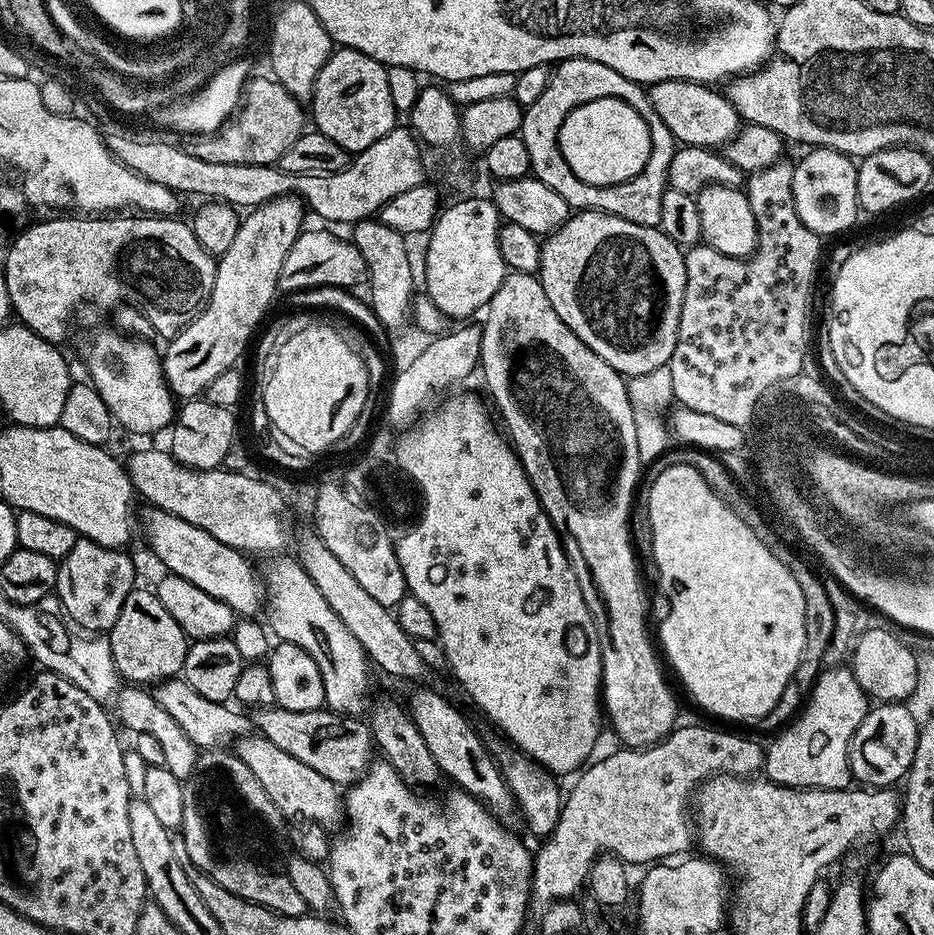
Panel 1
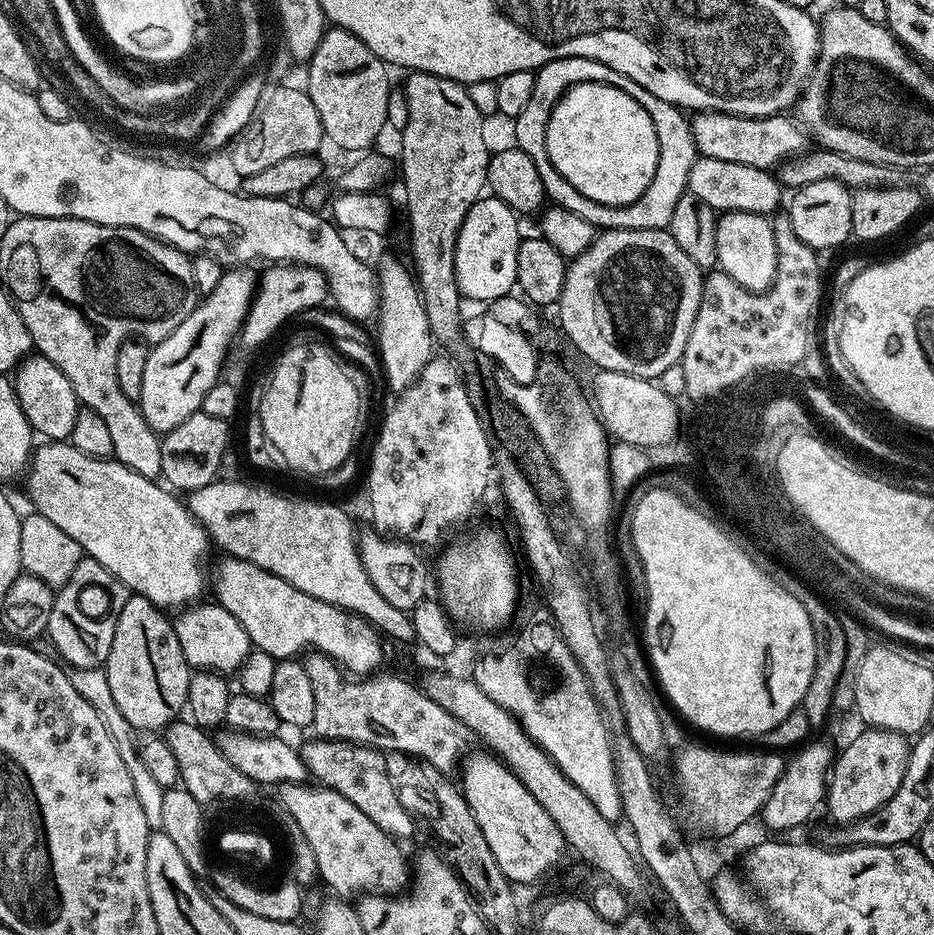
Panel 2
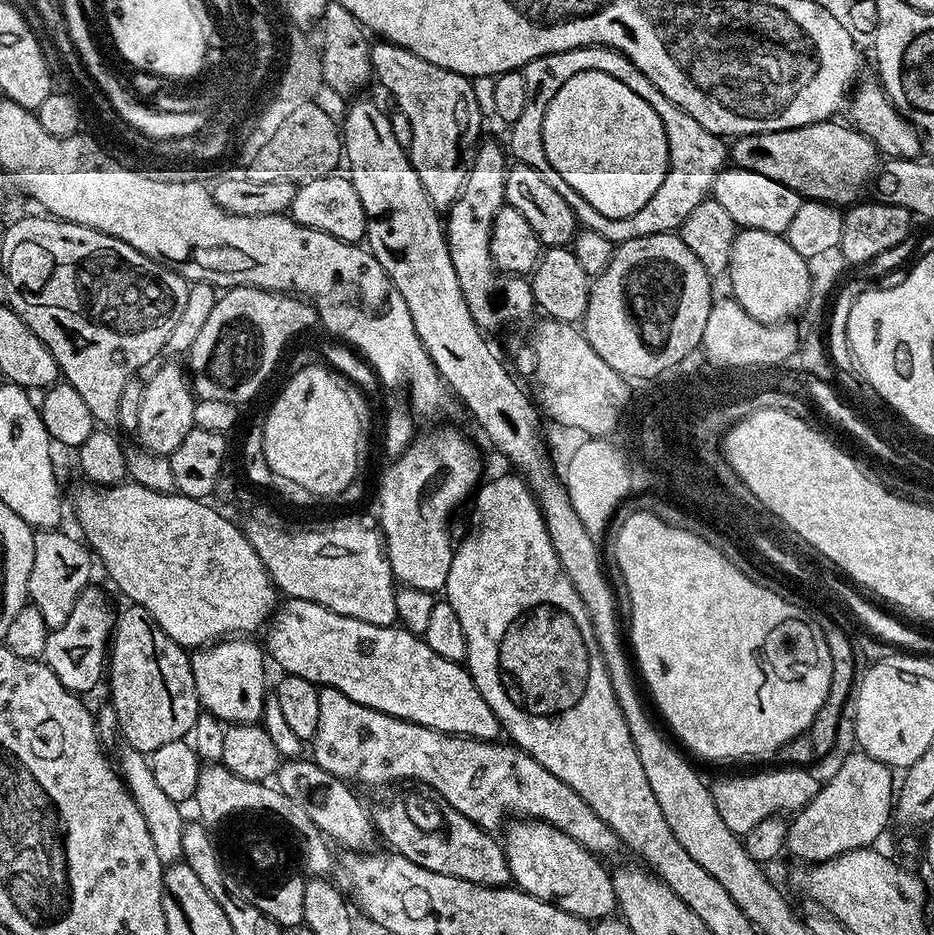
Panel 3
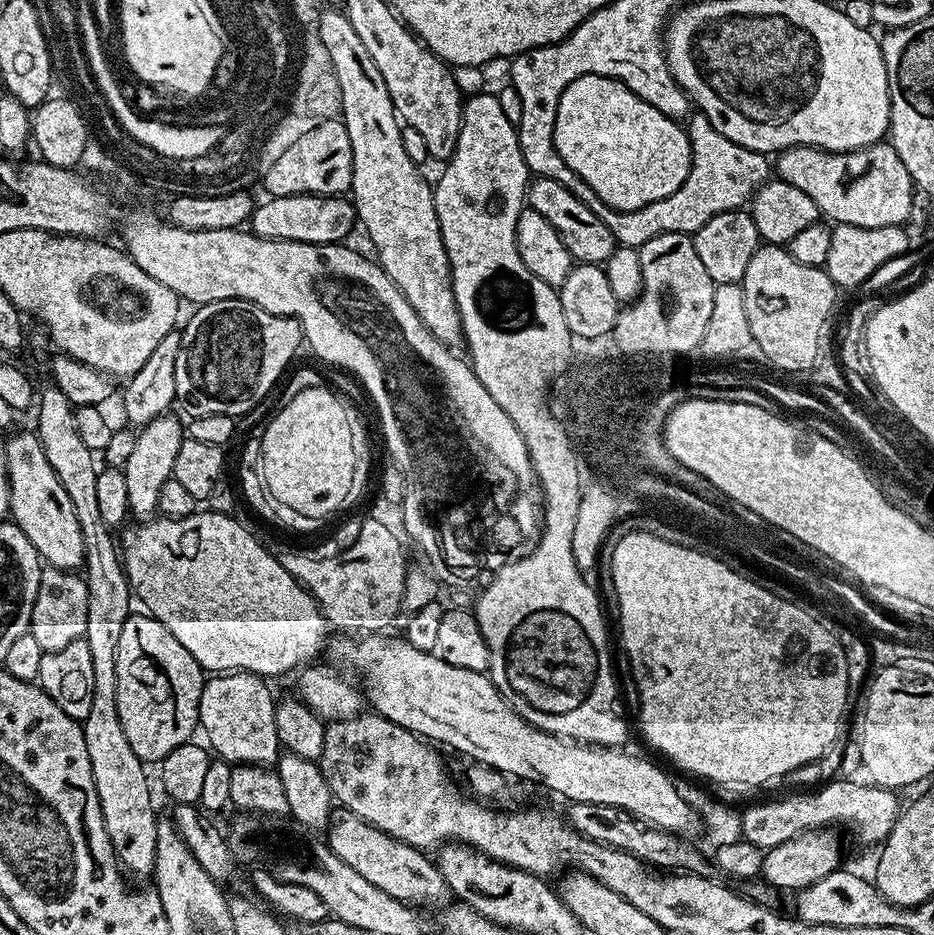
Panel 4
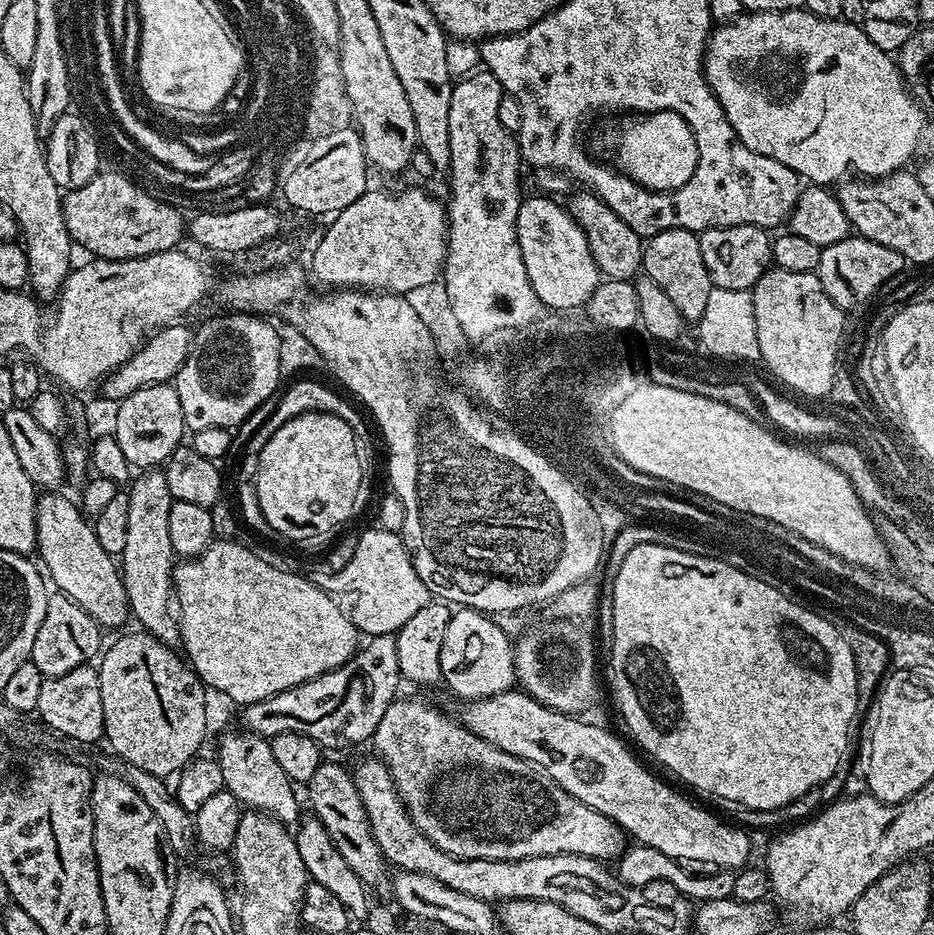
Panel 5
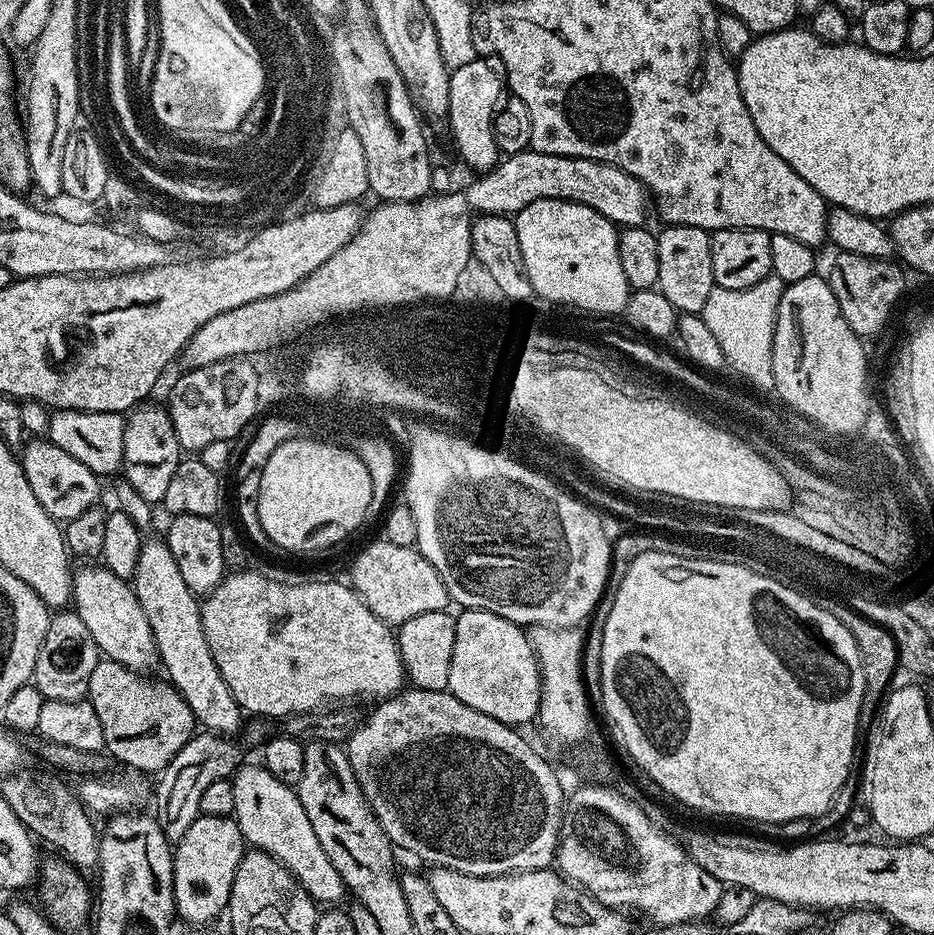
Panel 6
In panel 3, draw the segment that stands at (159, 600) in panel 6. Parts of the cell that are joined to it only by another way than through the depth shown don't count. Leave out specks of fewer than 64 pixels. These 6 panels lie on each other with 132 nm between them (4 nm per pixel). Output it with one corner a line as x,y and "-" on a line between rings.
164,364
143,385
134,439
139,447
159,456
171,457
194,427
194,410
198,400
192,391
189,373
181,365
180,368
176,364

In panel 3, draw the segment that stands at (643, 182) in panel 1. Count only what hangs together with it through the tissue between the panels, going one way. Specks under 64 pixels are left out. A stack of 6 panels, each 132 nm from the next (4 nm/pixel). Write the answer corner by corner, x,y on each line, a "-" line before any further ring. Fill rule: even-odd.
599,46
575,48
565,52
555,52
542,58
534,58
529,64
524,65
522,71
526,78
526,106
522,109
518,122
514,122
507,129
507,151
515,163
525,164
538,170
538,174
542,174
542,178
546,178
547,184
553,190
558,190
558,194
562,194
566,206
570,206
570,210
584,228
594,230
613,242
638,238
646,234
676,232
686,218
686,214
690,214
690,210
694,210
694,206
698,206
711,193
714,178
722,167
722,161
720,161
721,137
698,126
698,122
694,122
694,118
690,118
674,102
661,98
660,92
621,52
615,52
613,48
-
583,71
602,71
605,74
610,74
611,77
628,86
630,90
634,90
634,93
651,101
655,113
658,114
662,126
665,127
665,134
674,145
670,167
657,193
637,213
624,220
606,218
605,215
590,206
590,203
576,193
574,187
568,186
562,175
554,170
554,167
547,161
546,152
543,150
543,118
546,115
547,107
553,101
558,90
566,82
569,82
570,78
574,78
574,74

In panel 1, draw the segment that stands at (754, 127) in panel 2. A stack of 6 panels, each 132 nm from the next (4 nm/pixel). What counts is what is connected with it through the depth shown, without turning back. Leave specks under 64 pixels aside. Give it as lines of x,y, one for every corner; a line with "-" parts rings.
667,80
651,85
647,93
654,114
662,118
664,125
672,131
673,141
681,145
716,150
740,133
742,121
738,110
734,110
727,95
715,87
689,80

